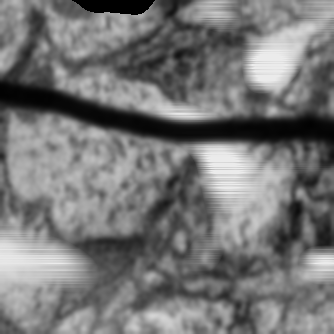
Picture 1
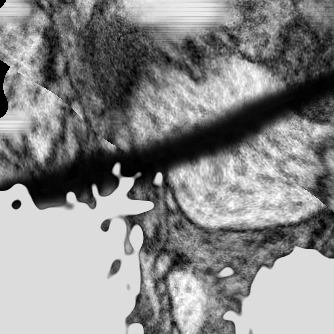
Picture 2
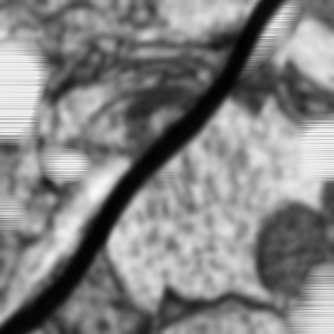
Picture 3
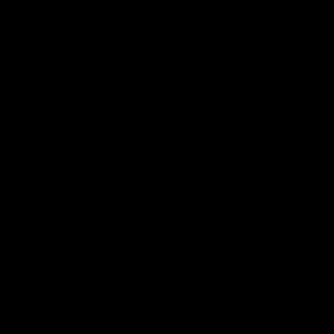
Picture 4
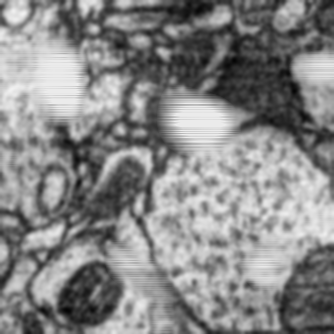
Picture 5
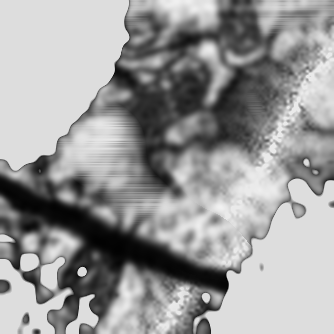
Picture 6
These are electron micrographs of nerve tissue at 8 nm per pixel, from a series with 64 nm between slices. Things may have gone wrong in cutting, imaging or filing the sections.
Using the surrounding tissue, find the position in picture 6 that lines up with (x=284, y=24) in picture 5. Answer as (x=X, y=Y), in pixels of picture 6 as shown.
(x=275, y=52)

